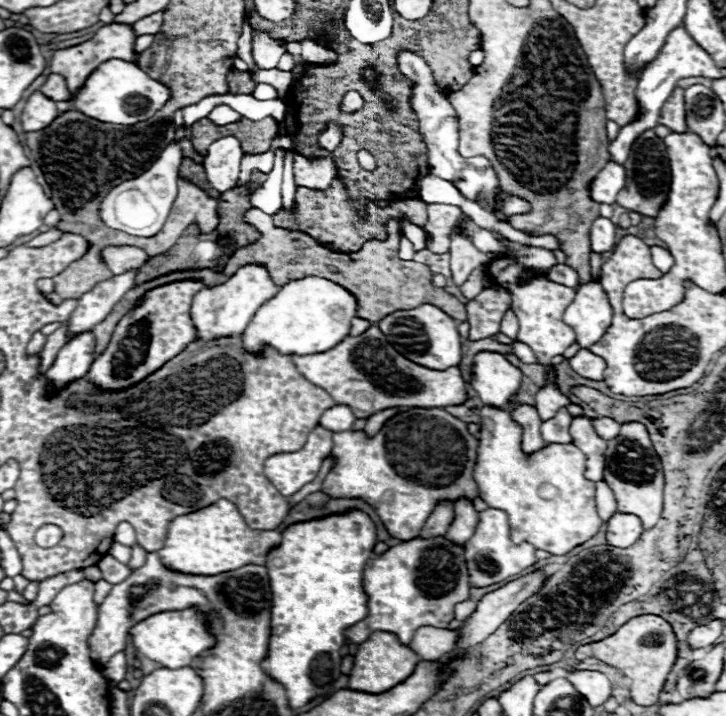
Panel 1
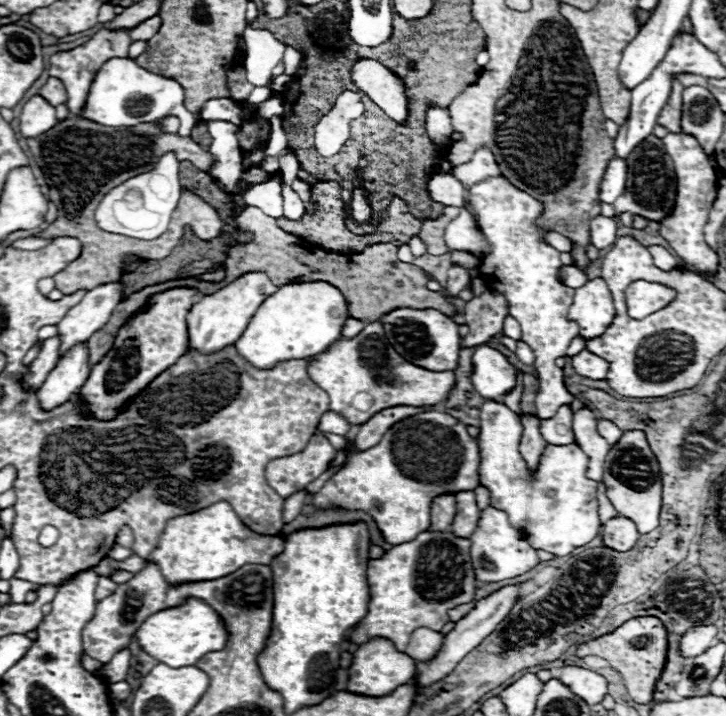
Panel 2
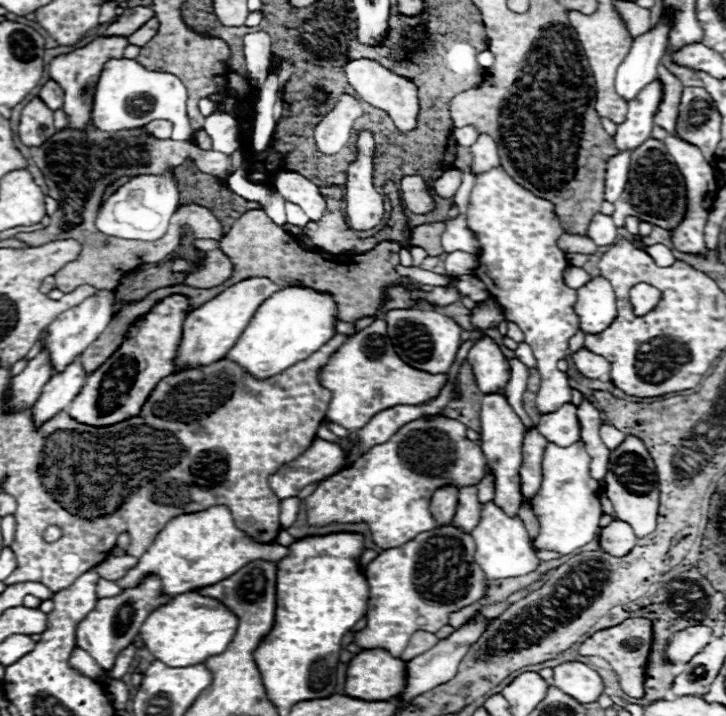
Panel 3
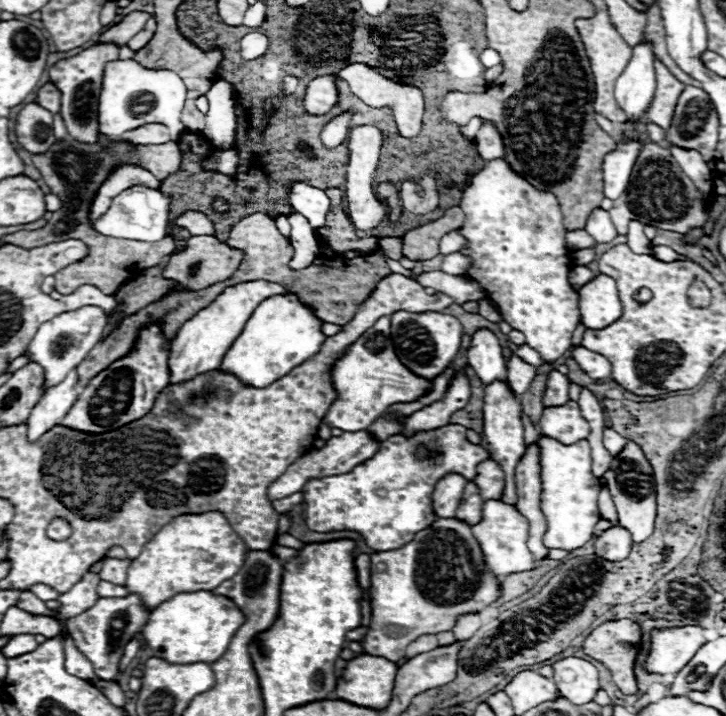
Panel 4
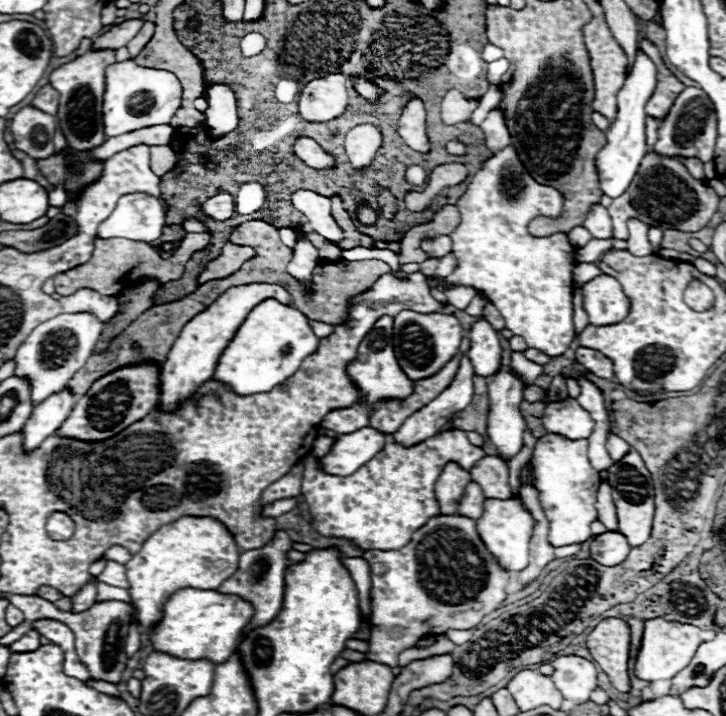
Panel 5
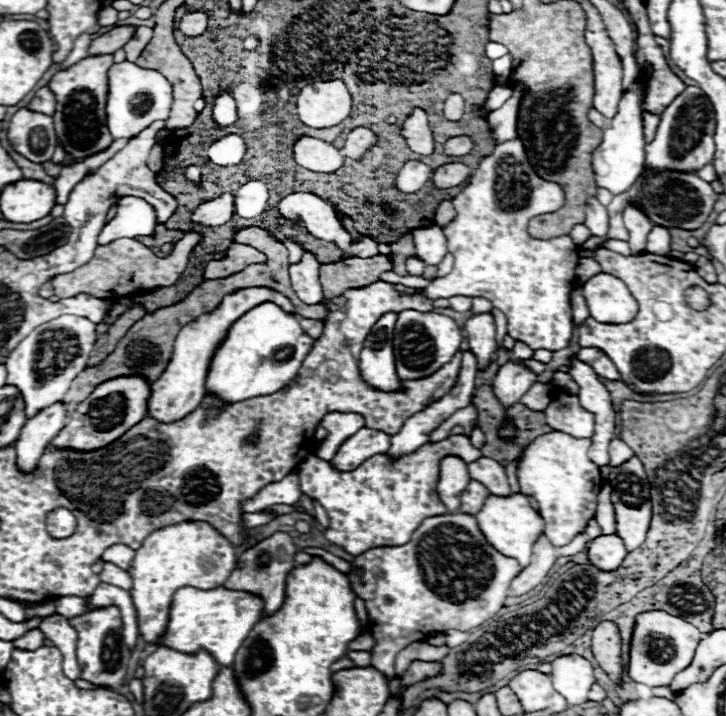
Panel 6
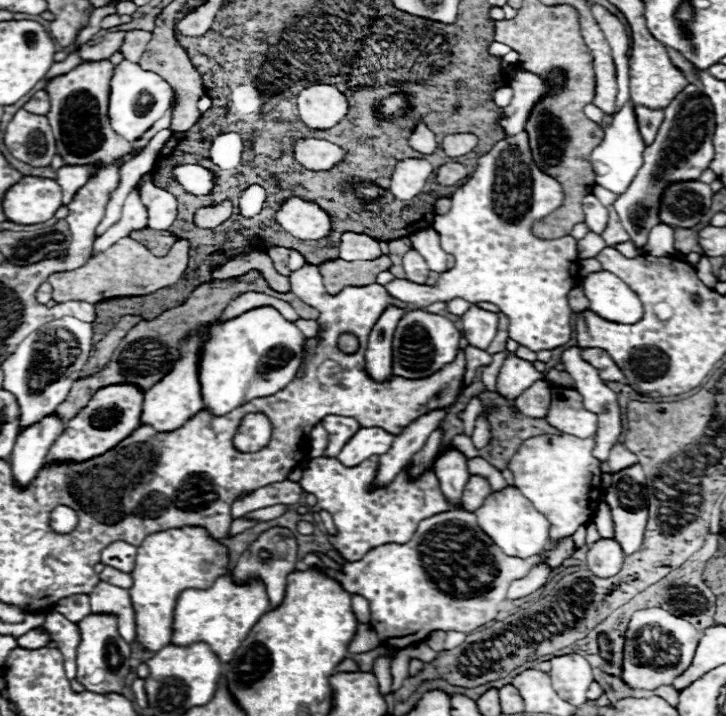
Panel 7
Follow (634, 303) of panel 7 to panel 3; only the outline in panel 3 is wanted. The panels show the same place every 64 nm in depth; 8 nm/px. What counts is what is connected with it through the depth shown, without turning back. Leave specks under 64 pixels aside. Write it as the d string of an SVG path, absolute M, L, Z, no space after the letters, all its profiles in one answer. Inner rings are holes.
M604 276L592 278L588 284L584 284L584 288L578 290L578 302L574 310L580 318L580 328L586 334L598 334L606 330L618 316L612 284Z

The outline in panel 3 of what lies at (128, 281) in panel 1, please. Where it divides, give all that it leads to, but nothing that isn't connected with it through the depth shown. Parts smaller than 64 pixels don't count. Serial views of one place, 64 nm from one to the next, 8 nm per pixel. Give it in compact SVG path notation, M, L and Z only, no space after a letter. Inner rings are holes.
M100 292L98 298L84 300L80 306L62 312L52 324L46 326L48 336L44 338L44 348L48 350L52 374L64 372L64 368L72 364L72 360L76 360L92 342L98 340L100 332L104 332L104 328L112 320L112 302L114 302L114 292Z

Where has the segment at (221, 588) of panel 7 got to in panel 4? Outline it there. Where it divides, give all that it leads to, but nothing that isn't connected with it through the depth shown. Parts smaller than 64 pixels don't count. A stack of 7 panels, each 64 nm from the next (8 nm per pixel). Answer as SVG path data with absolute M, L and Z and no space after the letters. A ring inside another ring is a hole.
M208 590L198 592L180 592L166 600L150 614L148 622L142 628L146 644L152 648L154 656L164 658L174 664L192 664L192 662L214 662L222 658L230 646L232 636L244 624L246 616L236 608L226 596L212 594Z

